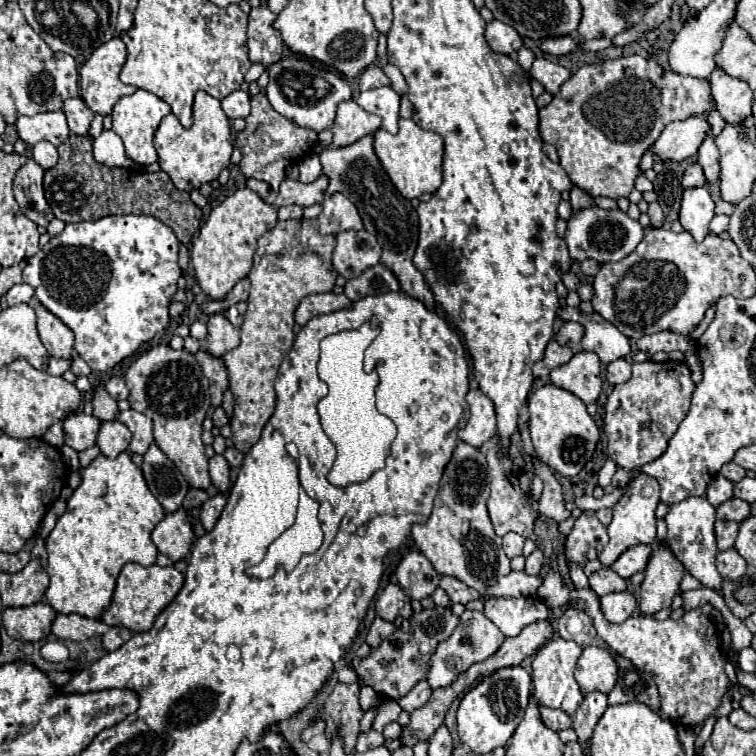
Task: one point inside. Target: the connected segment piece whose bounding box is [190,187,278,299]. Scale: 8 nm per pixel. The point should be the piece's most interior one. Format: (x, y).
(222, 255)

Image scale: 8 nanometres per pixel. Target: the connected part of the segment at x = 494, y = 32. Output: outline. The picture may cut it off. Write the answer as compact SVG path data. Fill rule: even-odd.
M496 19L486 25L484 35L486 35L486 41L494 53L510 55L522 47L520 35L510 25L504 25L502 21L496 21Z

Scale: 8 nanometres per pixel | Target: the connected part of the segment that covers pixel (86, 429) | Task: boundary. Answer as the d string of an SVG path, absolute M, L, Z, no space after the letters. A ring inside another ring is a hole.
M84 411L75 414L64 420L64 443L74 451L84 451L96 443L100 421L94 415L86 415Z

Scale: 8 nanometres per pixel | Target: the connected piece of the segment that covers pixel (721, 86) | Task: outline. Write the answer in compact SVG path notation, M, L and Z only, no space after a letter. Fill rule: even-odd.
M714 69L710 83L716 109L726 123L740 125L744 117L752 115L752 89L744 81L726 75L722 69Z

